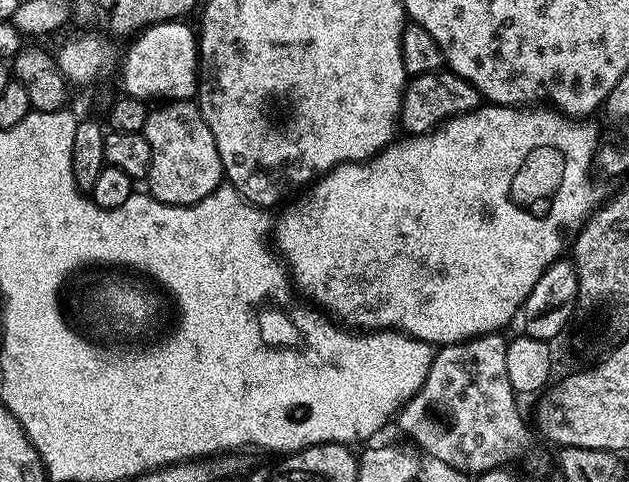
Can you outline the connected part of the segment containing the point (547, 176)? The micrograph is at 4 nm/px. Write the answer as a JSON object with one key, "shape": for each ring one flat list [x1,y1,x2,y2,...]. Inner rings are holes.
{"shape":[[494,103,475,108,472,112,467,112,461,116,453,116,451,120,445,120,439,128,433,128,432,131,425,132,423,136,409,135,407,138,404,138,408,140,403,140,403,138,397,139,395,142,389,144,384,151,377,152,370,160,350,164,339,164,339,166,333,168,331,172,325,172,323,176,319,177,319,179,311,185,311,188,313,187,312,193,310,193,301,204,296,204,293,208,286,209,285,212,281,214,280,220,278,216,274,224,274,244,275,236,277,244,275,244,275,247,278,249,279,255,286,258,286,264,290,269,290,276,294,281,295,287,297,284,310,299,317,300,317,302,321,304,319,307,323,309,329,317,335,318,345,325,355,326,360,330,395,330,404,333,406,336,411,336,413,340,425,340,425,342,433,346,461,344,463,340,472,340,475,336,499,333,501,330,504,330,500,328,506,327,515,316,517,319,518,313,523,309,526,298,530,294,530,290,534,290,534,282,538,282,538,278,542,278,542,274,555,260,561,259,561,257,565,255,564,243,567,242,568,235,570,235,570,240,573,234,579,233,580,229,587,224,589,216,596,211,598,205,601,203,600,192,596,189,595,182,592,181,592,170,594,172,594,157,597,155,598,139,596,140,595,126,588,123,592,122,584,118,566,116,563,112,553,110,548,106,501,106]]}

